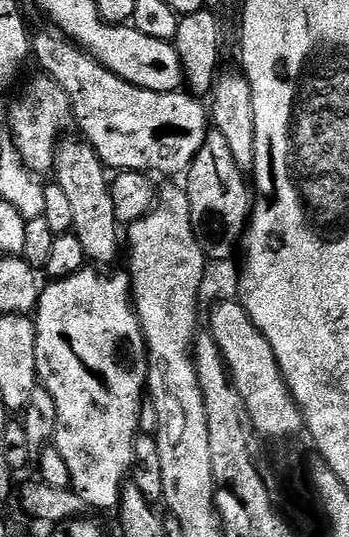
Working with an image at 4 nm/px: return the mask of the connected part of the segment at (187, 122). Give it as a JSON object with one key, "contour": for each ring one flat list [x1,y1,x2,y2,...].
{"contour":[[45,28,38,35,30,38,30,54,33,61,38,61,38,70,46,74,64,92,70,101,74,113,74,126,77,133,98,154,102,165,111,171,143,171,158,174,185,175,189,170,196,152,200,150,208,133,208,110,202,106,197,97,189,92,148,92,144,88,136,88,120,76,116,76,108,68,101,66,96,59,87,54,77,43,70,41,65,34]]}

